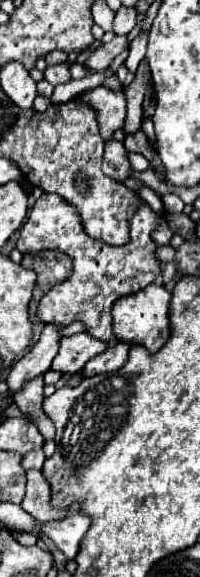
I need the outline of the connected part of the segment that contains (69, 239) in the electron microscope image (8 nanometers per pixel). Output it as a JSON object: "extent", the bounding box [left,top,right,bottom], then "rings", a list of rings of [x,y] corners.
{"extent":[16,193,162,341],"rings":[[[42,193],[20,229],[20,239],[16,247],[20,253],[46,249],[62,251],[72,259],[72,275],[42,297],[36,317],[46,325],[58,327],[80,321],[84,323],[88,335],[100,341],[112,341],[112,303],[120,297],[142,291],[160,273],[160,261],[156,259],[158,245],[152,241],[152,231],[160,225],[160,219],[162,215],[152,211],[148,203],[142,203],[130,221],[130,243],[114,247],[104,241],[90,239],[82,229],[82,219],[78,217],[78,211],[66,199],[56,193]]]}

